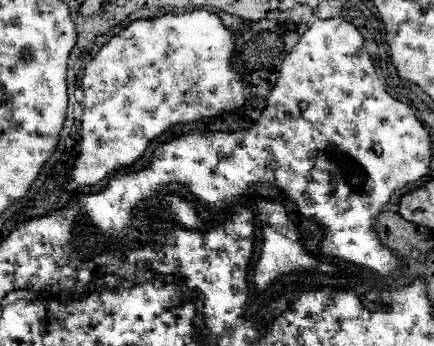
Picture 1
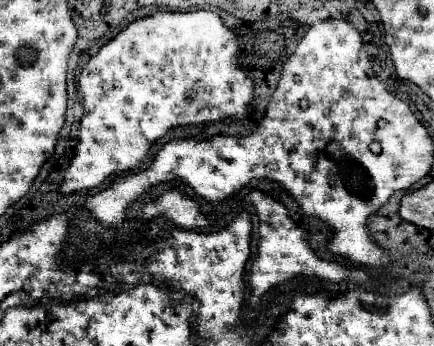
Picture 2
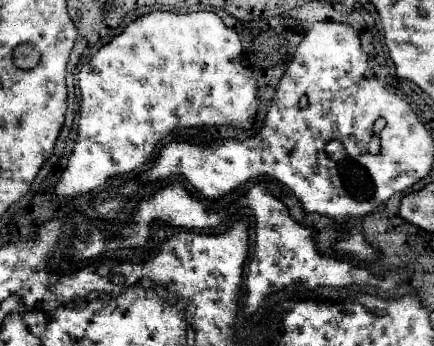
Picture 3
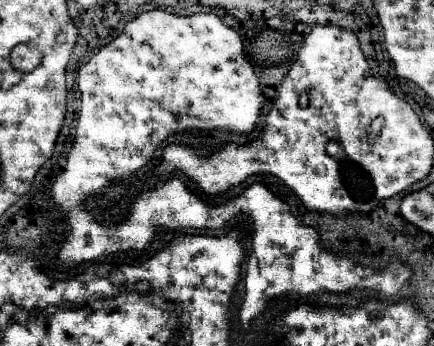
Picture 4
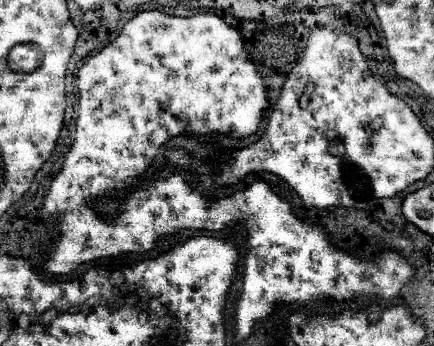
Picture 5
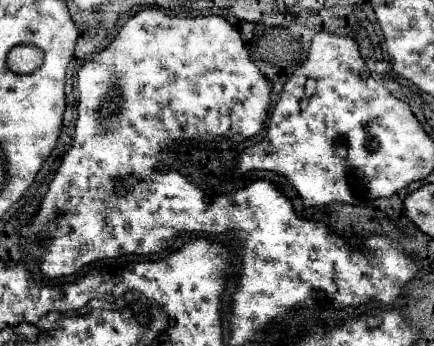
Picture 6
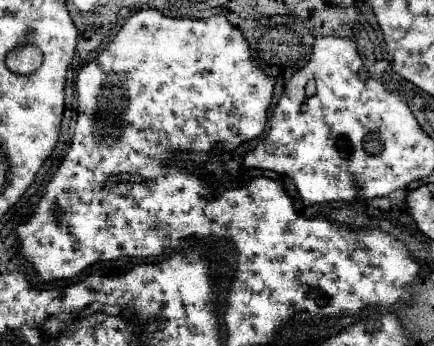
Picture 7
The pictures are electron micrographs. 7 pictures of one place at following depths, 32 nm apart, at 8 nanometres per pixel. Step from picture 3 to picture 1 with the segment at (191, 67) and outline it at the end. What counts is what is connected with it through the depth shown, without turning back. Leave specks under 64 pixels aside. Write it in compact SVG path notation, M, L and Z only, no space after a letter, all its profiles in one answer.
M208 10L134 20L116 34L88 62L80 80L86 94L82 142L68 190L94 186L112 170L130 166L172 124L242 108L250 90L230 66L232 50L232 32Z

